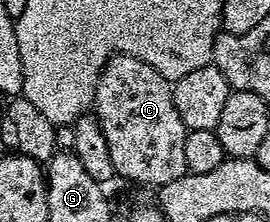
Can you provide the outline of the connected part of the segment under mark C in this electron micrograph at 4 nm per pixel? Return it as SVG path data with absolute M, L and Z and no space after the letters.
M113 56L103 67L95 87L93 114L105 134L105 142L109 142L109 158L113 158L113 166L120 177L137 184L162 186L187 175L185 138L189 129L181 122L181 114L177 114L171 90L172 85L162 74L136 56Z

